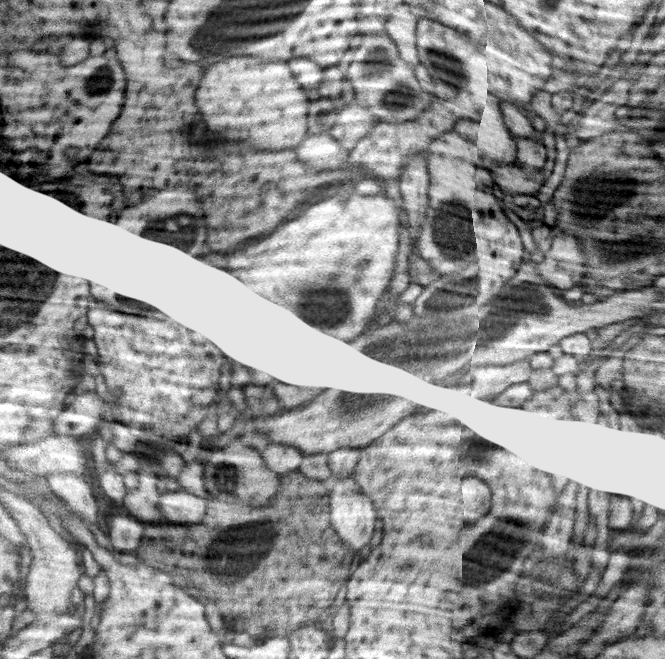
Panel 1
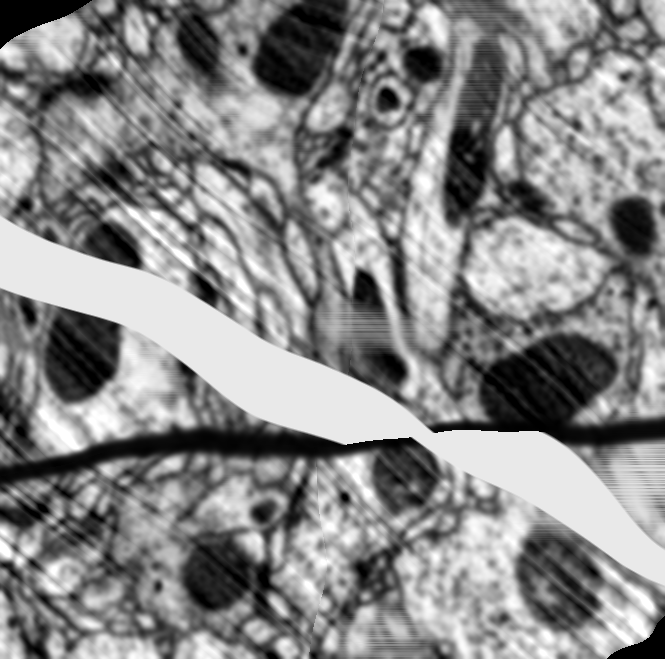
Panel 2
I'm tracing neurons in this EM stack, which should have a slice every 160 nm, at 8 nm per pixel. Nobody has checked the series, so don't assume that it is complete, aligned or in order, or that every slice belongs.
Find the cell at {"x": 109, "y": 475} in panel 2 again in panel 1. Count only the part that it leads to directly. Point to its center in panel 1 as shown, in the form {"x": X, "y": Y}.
{"x": 351, "y": 514}

